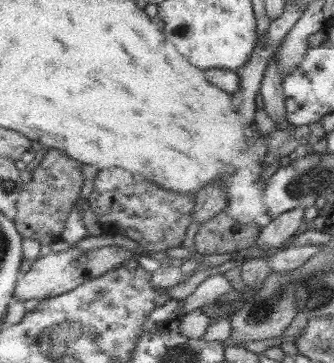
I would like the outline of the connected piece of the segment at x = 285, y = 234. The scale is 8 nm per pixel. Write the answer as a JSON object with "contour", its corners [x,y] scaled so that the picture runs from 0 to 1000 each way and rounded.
{"contour":[[[880,570],[859,584],[835,587],[802,612],[802,620],[781,625],[763,661],[772,691],[781,686],[793,697],[802,680],[832,680],[856,658],[874,656],[898,614],[907,612],[913,573]]]}

